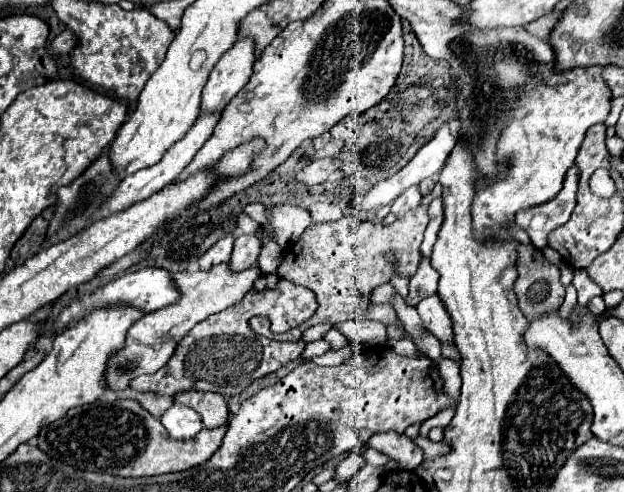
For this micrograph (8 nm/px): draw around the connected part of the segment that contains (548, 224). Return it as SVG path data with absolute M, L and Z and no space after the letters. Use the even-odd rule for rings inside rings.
M572 167L566 175L562 191L558 193L558 197L554 197L554 201L538 205L536 209L522 209L516 213L514 223L530 235L532 243L538 249L546 247L546 237L552 229L564 225L570 219L570 213L576 205L576 189L578 189L578 169Z

